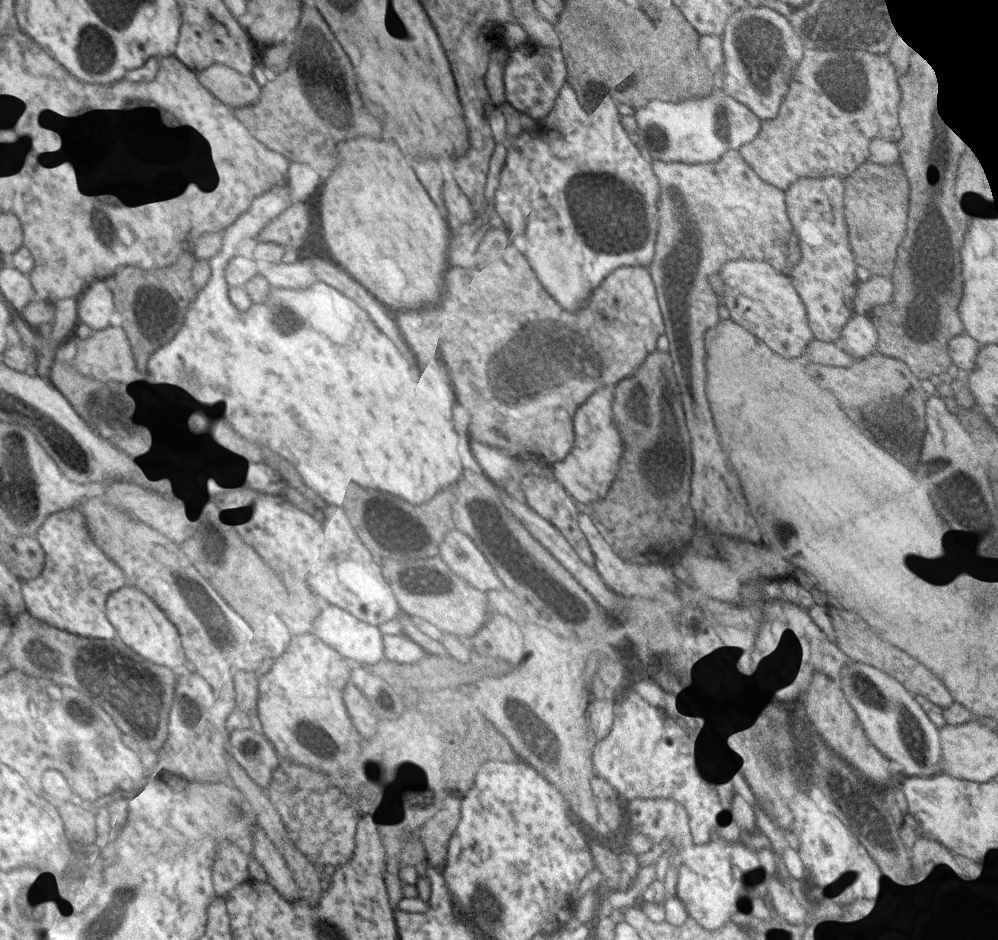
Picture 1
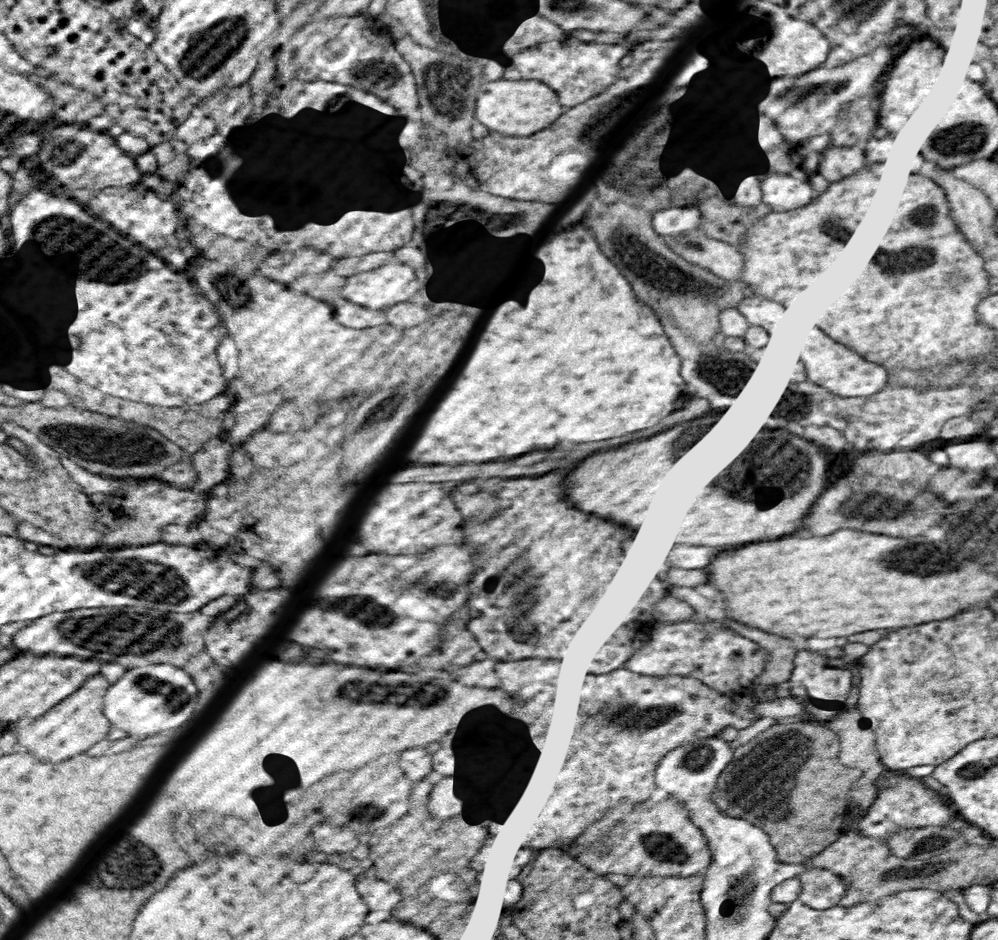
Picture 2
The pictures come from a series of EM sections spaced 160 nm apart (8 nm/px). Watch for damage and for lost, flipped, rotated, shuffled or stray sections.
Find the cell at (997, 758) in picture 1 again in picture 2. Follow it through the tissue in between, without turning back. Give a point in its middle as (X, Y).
(70, 728)

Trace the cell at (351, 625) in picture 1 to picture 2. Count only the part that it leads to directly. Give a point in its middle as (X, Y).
(397, 283)

